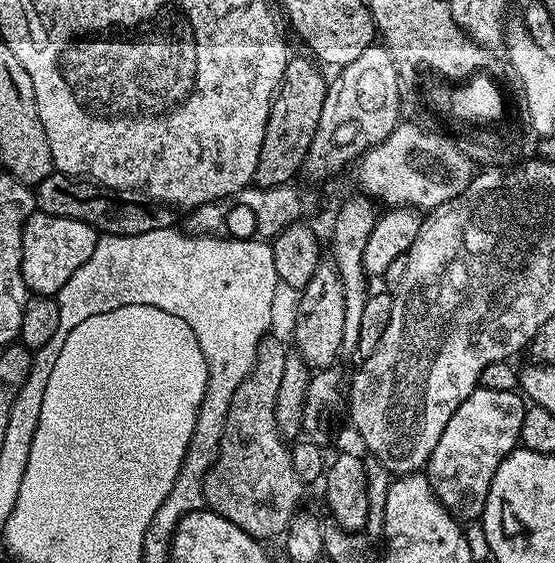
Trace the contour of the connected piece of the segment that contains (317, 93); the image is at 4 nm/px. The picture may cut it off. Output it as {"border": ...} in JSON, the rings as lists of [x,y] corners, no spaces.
{"border":[[[290,56],[277,95],[273,98],[263,135],[263,147],[259,151],[259,163],[253,176],[258,189],[290,184],[294,180],[292,177],[302,172],[305,156],[319,127],[319,111],[323,111],[327,77],[325,81],[324,75],[320,73],[322,70],[306,57]]]}

